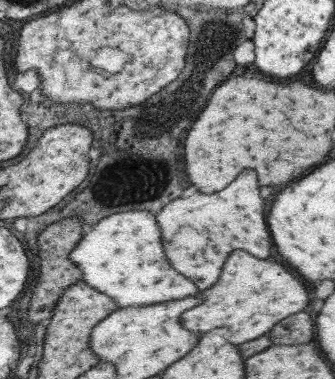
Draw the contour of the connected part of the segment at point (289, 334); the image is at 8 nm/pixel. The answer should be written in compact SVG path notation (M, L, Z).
M293 313L268 329L271 345L307 343L313 335L313 321L307 313Z

